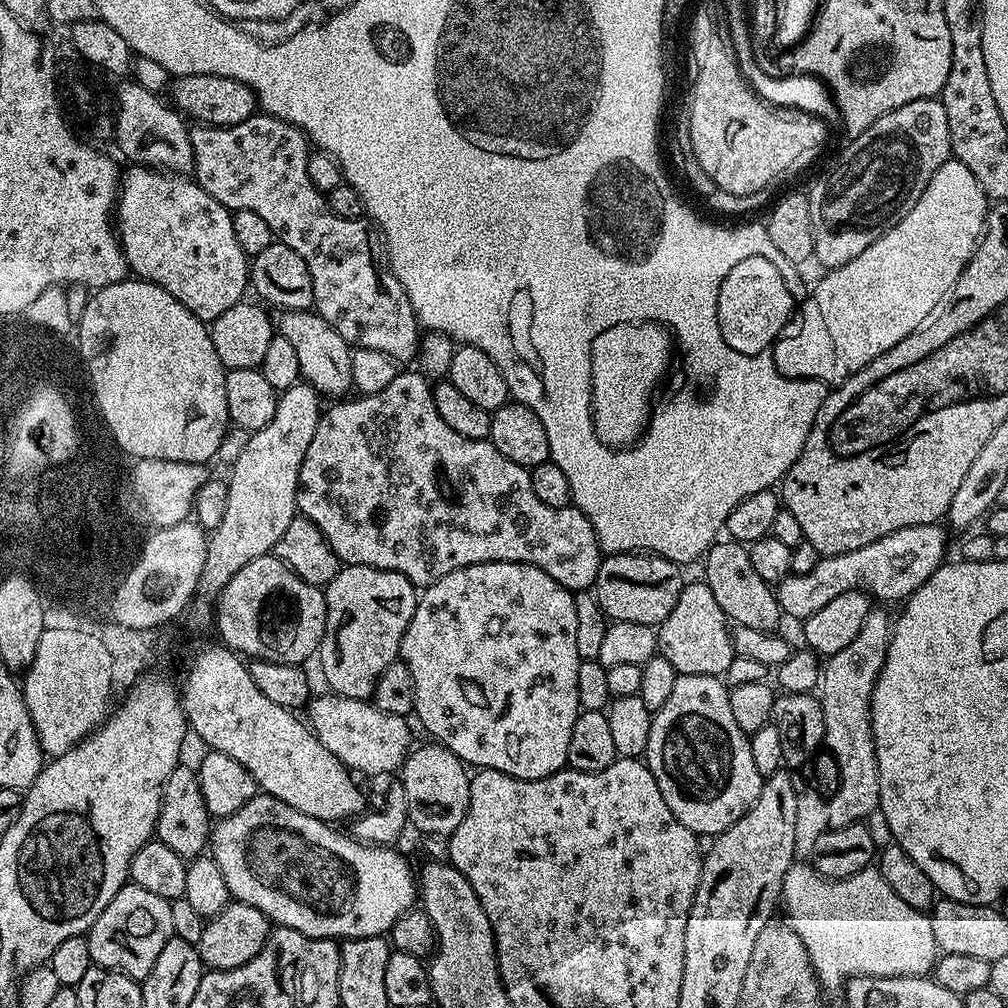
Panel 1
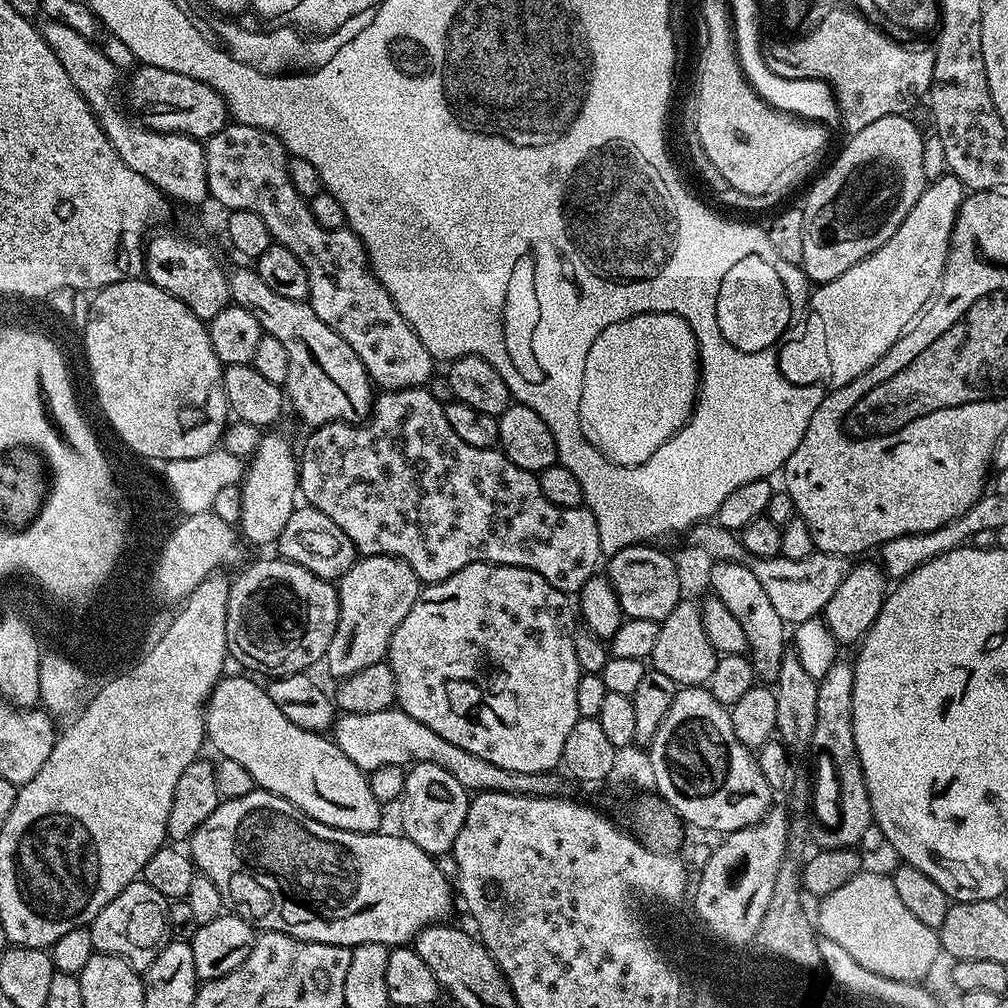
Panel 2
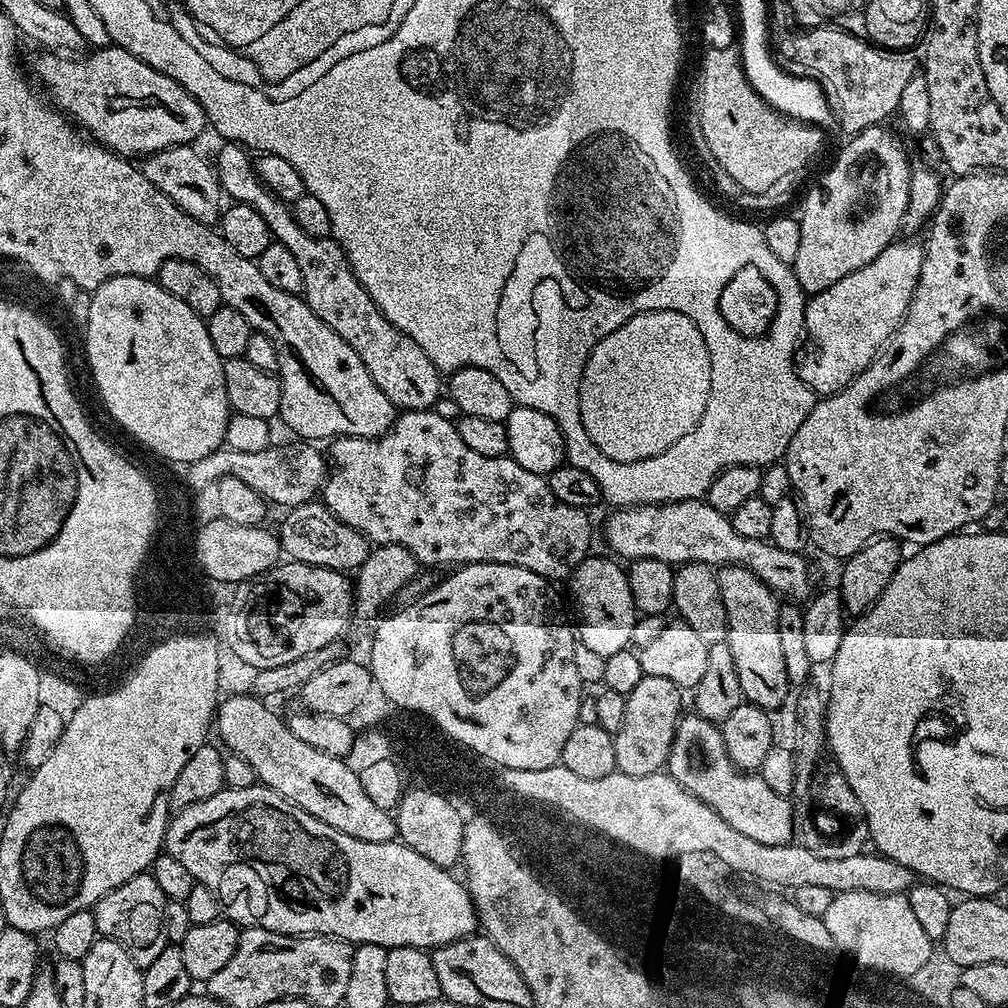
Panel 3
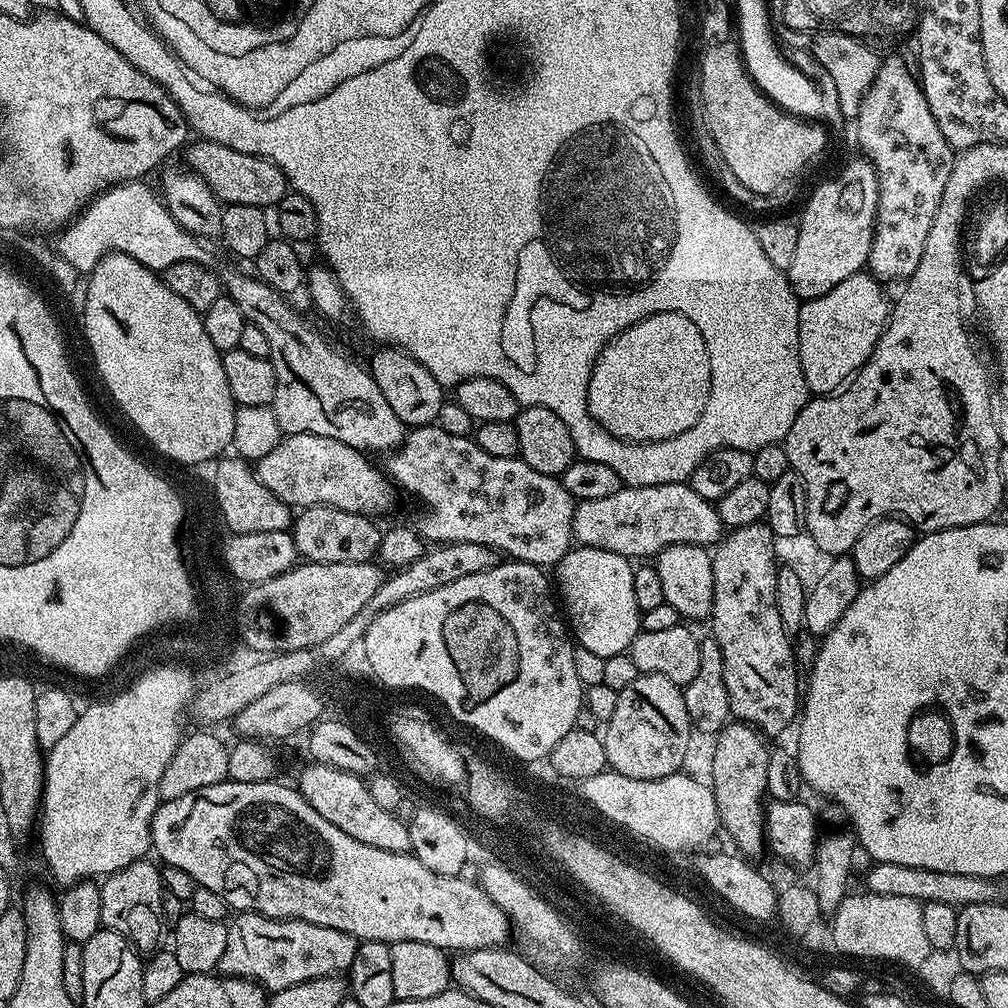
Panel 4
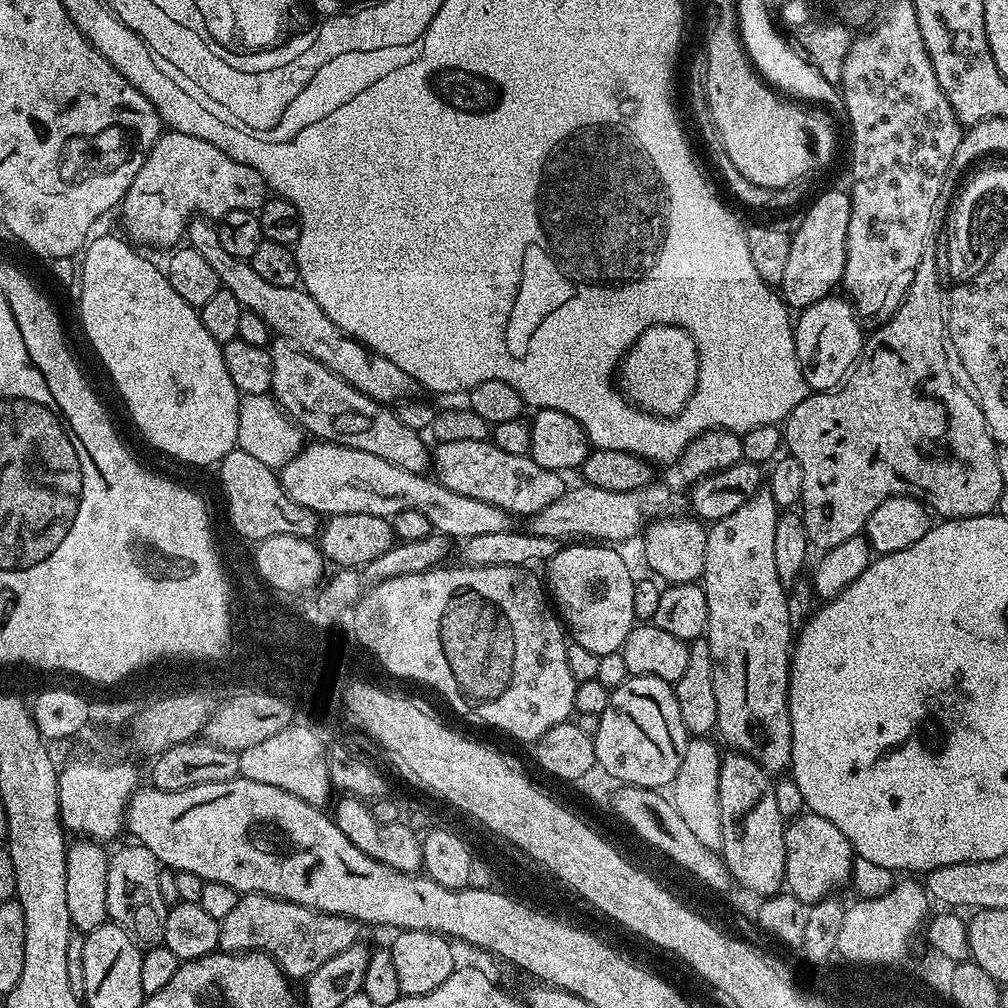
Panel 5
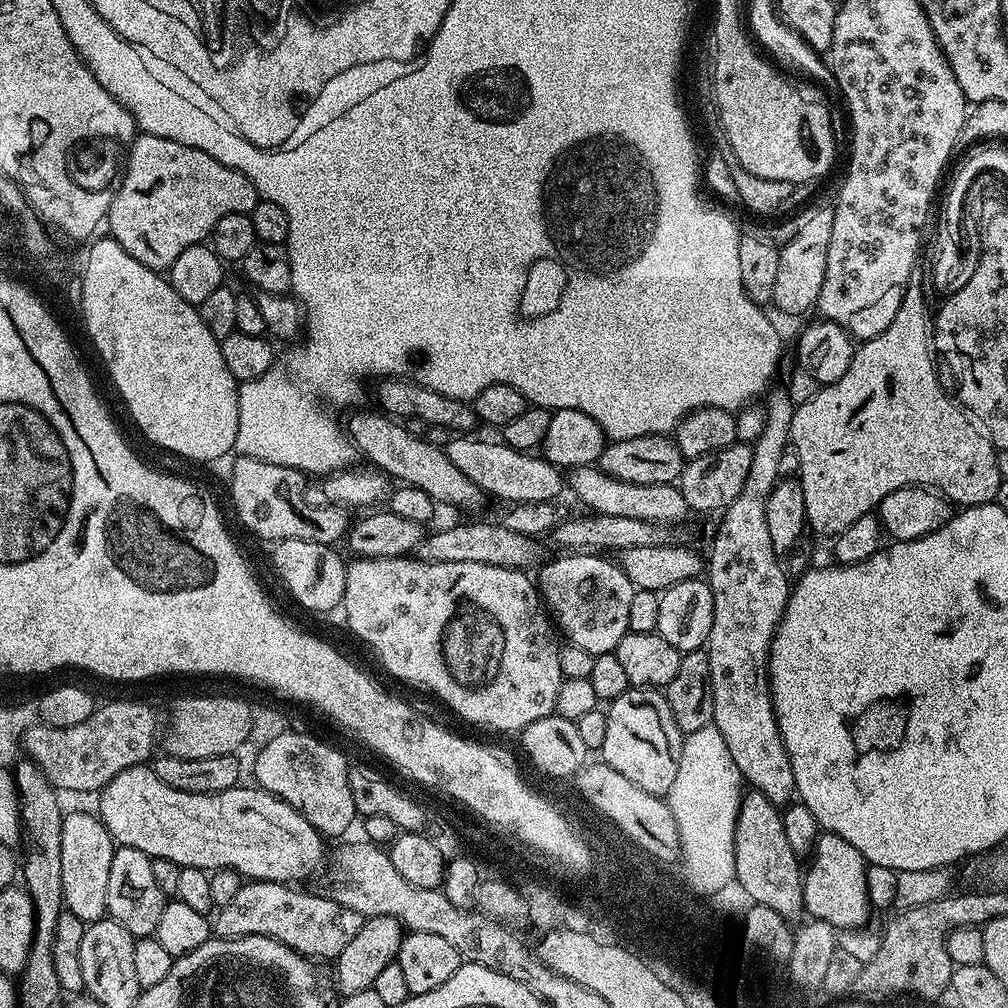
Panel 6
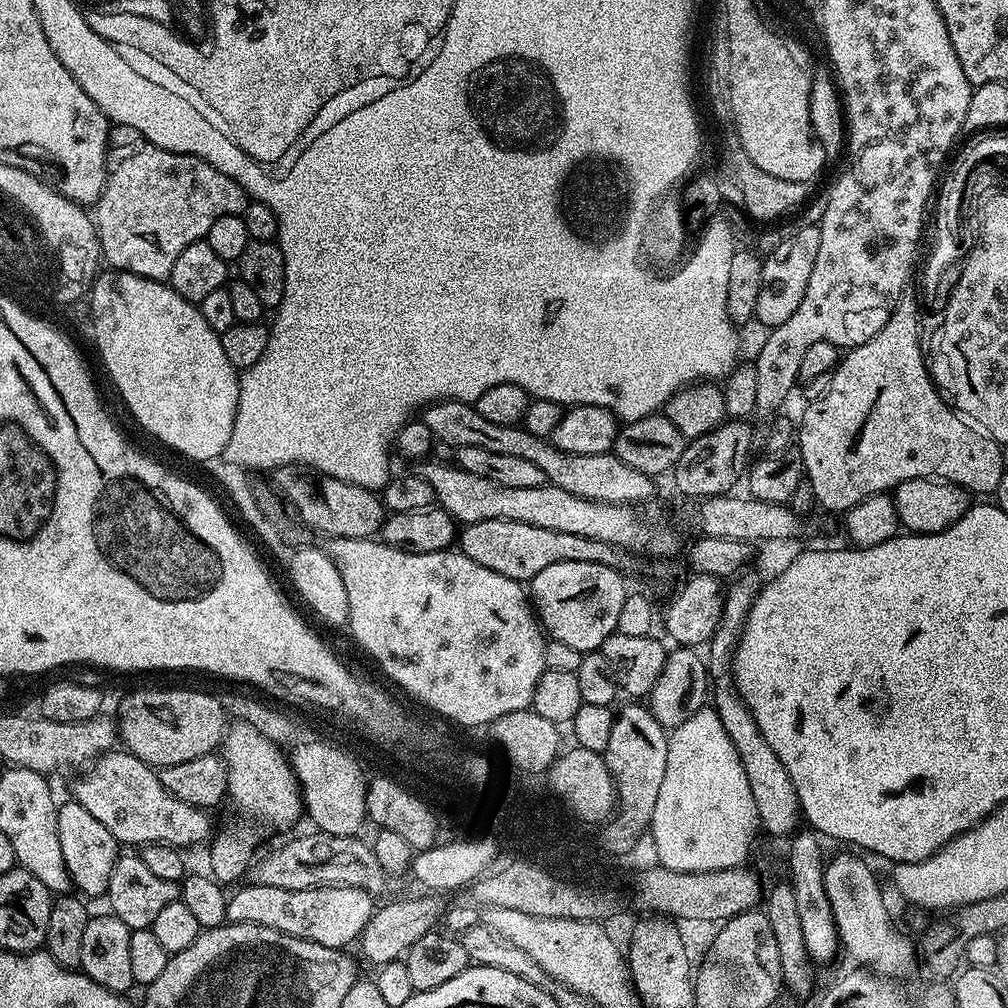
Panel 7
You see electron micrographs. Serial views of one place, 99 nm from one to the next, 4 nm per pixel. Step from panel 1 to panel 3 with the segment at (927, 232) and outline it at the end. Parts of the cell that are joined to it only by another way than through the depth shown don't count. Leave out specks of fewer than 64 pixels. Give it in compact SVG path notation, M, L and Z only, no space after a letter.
M904 239L888 244L874 262L862 266L862 270L854 270L854 274L846 274L842 282L834 282L834 286L815 293L805 303L806 339L798 371L802 382L806 382L817 397L841 392L853 378L866 371L904 320L918 286L924 257L923 243L911 244Z

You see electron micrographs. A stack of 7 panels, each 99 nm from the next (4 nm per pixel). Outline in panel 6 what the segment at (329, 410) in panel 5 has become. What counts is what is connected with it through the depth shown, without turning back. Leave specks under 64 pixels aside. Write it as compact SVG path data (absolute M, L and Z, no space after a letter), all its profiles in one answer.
M379 410L373 412L356 412L353 411L349 418L348 424L346 420L346 431L349 440L356 445L356 451L361 457L364 456L369 465L380 469L385 476L393 481L399 482L401 485L409 484L418 490L426 490L426 494L430 494L430 498L435 500L437 505L453 504L456 508L476 508L483 500L486 500L486 493L478 486L474 486L474 482L470 482L470 478L466 478L466 474L462 474L462 470L458 470L458 466L454 466L454 462L450 462L447 451L438 445L432 445L424 436L416 436L410 429L405 426L399 419L389 418L385 413Z

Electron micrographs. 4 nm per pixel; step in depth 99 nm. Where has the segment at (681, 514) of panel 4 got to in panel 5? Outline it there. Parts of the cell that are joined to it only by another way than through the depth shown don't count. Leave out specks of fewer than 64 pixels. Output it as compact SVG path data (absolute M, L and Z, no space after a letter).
M653 482L644 488L629 492L615 492L602 490L593 484L577 483L577 488L569 487L557 500L552 502L546 510L531 517L530 532L538 536L549 536L561 542L616 542L612 540L632 540L640 531L647 529L652 521L659 520L665 514L680 514L685 511L686 500L679 496L672 488L664 484Z

